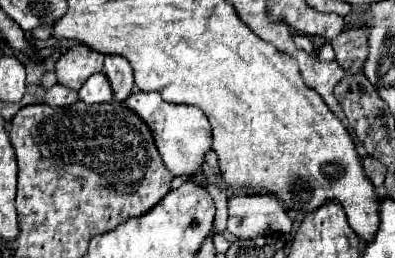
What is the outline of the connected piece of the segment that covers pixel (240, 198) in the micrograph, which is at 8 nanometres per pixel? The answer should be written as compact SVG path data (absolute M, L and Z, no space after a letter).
M233 192L229 196L227 230L237 238L253 238L269 232L291 232L291 218L273 194Z

